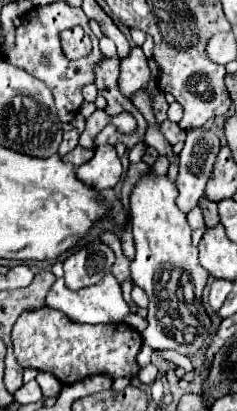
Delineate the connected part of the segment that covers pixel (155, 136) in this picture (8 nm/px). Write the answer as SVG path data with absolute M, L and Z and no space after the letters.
M150 112L150 114L148 114L146 122L148 122L148 130L146 130L146 138L144 138L144 140L146 140L146 144L148 144L148 146L152 146L152 148L156 148L156 150L158 150L158 154L166 154L166 152L168 152L170 162L178 162L178 156L174 156L172 146L170 146L170 144L168 144L168 140L162 136L162 132L160 132L160 128L158 128L158 124L156 124L154 112Z

